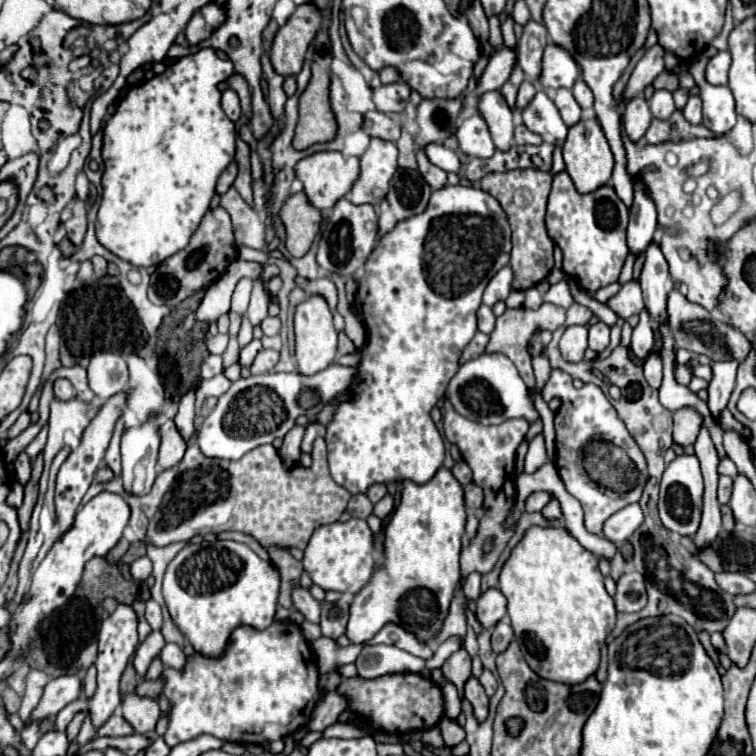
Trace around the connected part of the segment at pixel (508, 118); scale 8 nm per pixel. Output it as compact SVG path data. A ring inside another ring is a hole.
M488 91L478 101L478 111L486 119L492 141L498 151L506 151L514 145L512 141L512 111L508 109L500 91Z

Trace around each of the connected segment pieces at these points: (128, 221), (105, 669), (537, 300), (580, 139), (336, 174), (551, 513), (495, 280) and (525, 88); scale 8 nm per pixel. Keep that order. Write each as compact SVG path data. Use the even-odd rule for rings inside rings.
M200 49L170 65L162 75L130 89L120 101L116 113L104 127L104 175L102 201L96 221L96 237L100 245L116 257L134 267L152 267L166 261L166 257L182 251L214 197L214 187L220 173L232 163L236 151L234 123L220 107L218 85L232 77L234 65L220 59L214 49Z
M118 605L118 609L106 617L102 621L102 627L100 627L100 635L98 635L98 661L96 661L96 669L98 669L98 689L96 693L90 697L90 699L78 699L78 701L72 701L68 703L58 715L56 715L56 723L54 723L54 729L58 731L66 731L66 725L72 721L72 717L80 711L86 711L92 719L92 725L94 729L100 729L108 719L110 715L120 707L120 689L118 689L118 681L126 669L126 663L130 659L130 655L136 651L138 647L138 619L136 619L136 613L132 611L130 605Z
M530 287L526 289L526 301L524 301L524 307L528 309L538 309L542 305L542 295L538 293L536 287Z
M596 119L580 121L574 127L570 127L568 137L562 145L562 153L564 153L566 173L574 181L574 187L578 189L578 193L592 193L594 189L600 189L602 185L606 185L608 179L612 177L614 157L612 157L612 151L608 147L608 141L602 133L602 127Z
M322 151L314 153L306 159L302 159L296 165L296 177L304 183L304 193L308 195L310 203L318 209L330 209L334 207L342 197L348 195L352 185L356 183L360 175L360 163L358 157L346 157L338 151Z
M550 495L550 503L542 509L542 515L544 519L560 519L560 505L558 505L558 499L554 495Z
M506 265L490 279L490 283L484 291L482 303L492 307L496 301L504 301L510 291L512 291L512 269Z
M524 79L522 81L522 85L520 85L520 89L518 89L518 101L516 101L516 111L520 113L526 105L528 105L528 101L532 99L536 95L536 87L534 87L534 83L532 81L528 81L528 79Z

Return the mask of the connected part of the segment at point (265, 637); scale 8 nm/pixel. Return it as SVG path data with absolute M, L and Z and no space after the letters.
M290 621L272 623L264 631L256 631L252 627L238 627L232 633L230 645L222 659L206 659L200 653L196 653L194 657L188 657L184 673L174 669L164 669L162 677L166 679L164 695L170 701L170 723L164 735L168 747L194 739L202 733L210 733L222 741L232 741L242 745L244 743L264 745L268 741L282 739L294 733L296 729L304 727L309 722L310 713L320 698L319 671L314 655L300 627Z

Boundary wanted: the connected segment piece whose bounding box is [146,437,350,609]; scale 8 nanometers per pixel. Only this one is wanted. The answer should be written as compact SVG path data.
M318 437L314 441L310 467L286 467L274 445L260 445L238 461L224 461L204 457L196 443L190 443L176 473L174 485L148 525L146 541L164 547L174 541L188 541L194 535L222 531L248 533L268 551L272 565L282 577L278 605L292 609L290 581L300 583L302 563L288 553L288 547L306 547L314 529L336 523L350 501L350 491L330 479L324 439Z

